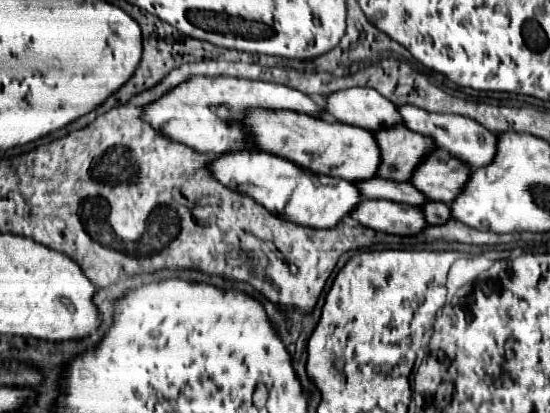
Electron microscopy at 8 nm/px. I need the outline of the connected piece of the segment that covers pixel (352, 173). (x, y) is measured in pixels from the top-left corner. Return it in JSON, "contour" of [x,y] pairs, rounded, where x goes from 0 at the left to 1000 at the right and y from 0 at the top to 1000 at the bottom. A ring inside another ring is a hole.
{"contour":[[[455,266],[444,291],[451,315],[462,324],[473,363],[495,368],[509,383],[567,412],[575,421],[615,426],[633,441],[662,441],[687,426],[695,392],[691,358],[676,320],[622,295],[593,295],[585,286],[556,286],[556,276],[531,276],[524,266]]]}

